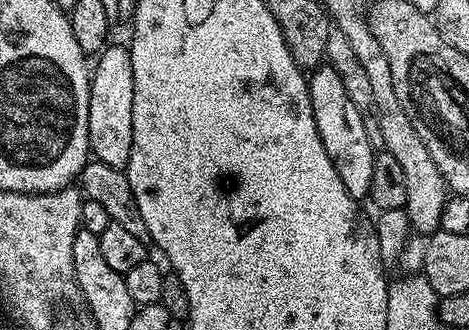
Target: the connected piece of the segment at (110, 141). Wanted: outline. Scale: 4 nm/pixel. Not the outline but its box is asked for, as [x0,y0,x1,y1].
[87,46,135,169]

